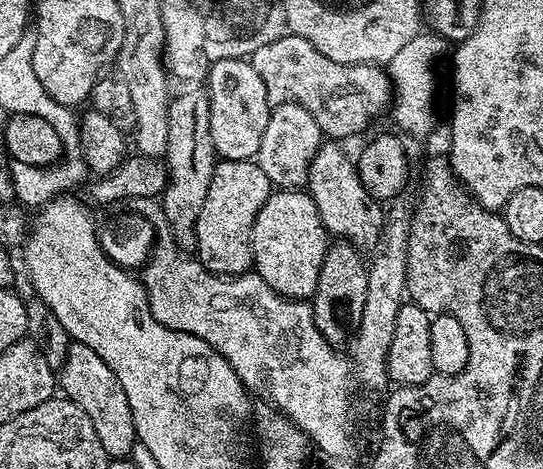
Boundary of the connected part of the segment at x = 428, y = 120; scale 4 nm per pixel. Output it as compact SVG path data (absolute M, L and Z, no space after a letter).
M420 31L400 51L396 51L392 62L392 114L394 121L410 137L426 137L434 129L438 121L438 105L434 96L438 93L438 81L435 70L439 68L440 59L432 59L430 65L430 51L438 49L438 43L432 41L432 31Z

